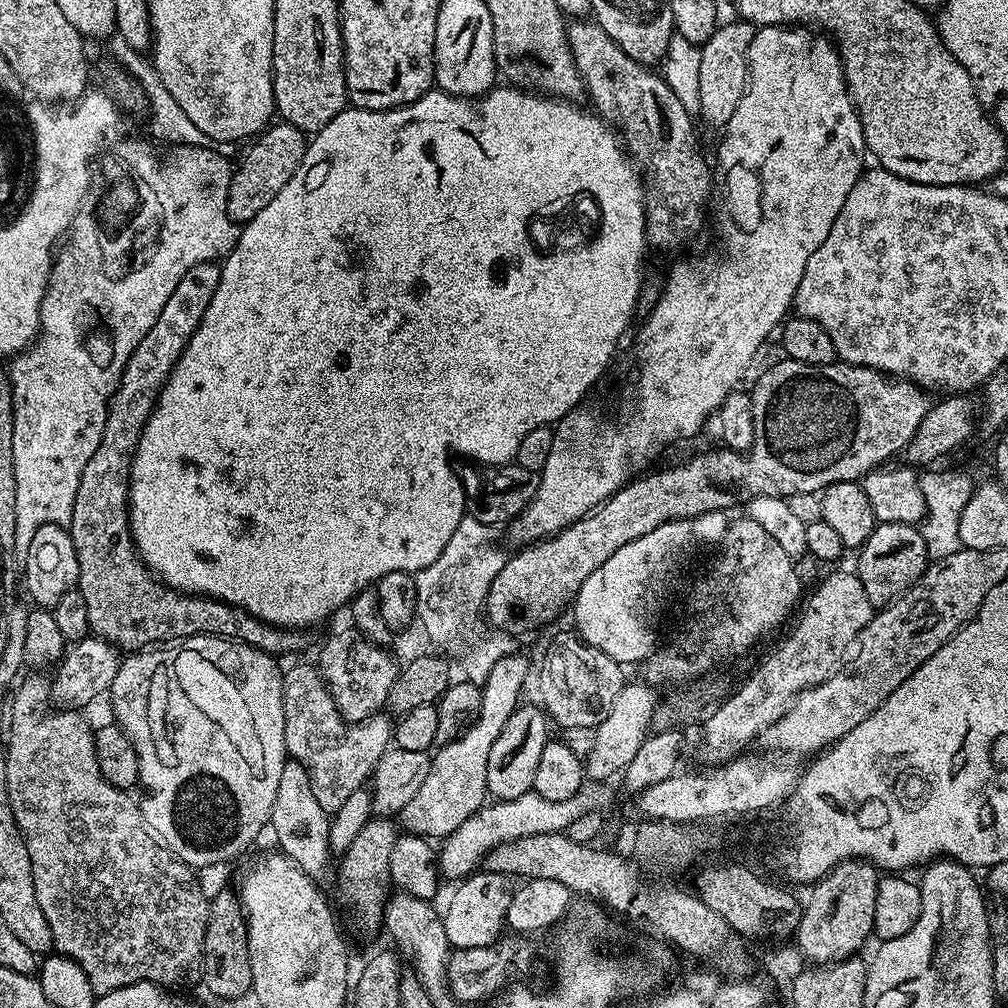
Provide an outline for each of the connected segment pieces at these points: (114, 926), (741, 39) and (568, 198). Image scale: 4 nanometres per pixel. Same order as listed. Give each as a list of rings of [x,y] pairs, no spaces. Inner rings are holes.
[[[25,675],[23,679],[19,681],[18,687],[15,689],[14,695],[10,700],[10,715],[12,714],[12,733],[6,738],[7,752],[6,758],[6,771],[7,771],[7,789],[9,790],[10,796],[10,807],[14,812],[14,821],[18,824],[18,830],[21,831],[22,838],[25,839],[26,849],[29,850],[30,854],[30,865],[33,867],[33,880],[34,880],[34,891],[38,896],[38,903],[42,906],[42,911],[46,914],[46,920],[50,924],[50,932],[53,934],[52,943],[55,951],[61,956],[69,956],[74,962],[78,962],[78,966],[82,966],[82,970],[86,970],[86,978],[90,978],[90,986],[94,986],[97,997],[106,995],[110,991],[118,990],[120,987],[130,986],[132,983],[138,983],[140,981],[148,981],[150,983],[165,985],[165,986],[176,986],[174,984],[188,984],[192,979],[201,975],[204,967],[204,943],[206,942],[206,926],[208,925],[208,906],[210,903],[209,893],[204,893],[202,885],[196,881],[197,873],[193,869],[189,868],[187,864],[183,864],[178,857],[168,849],[165,844],[161,844],[156,838],[155,832],[148,827],[148,823],[145,822],[144,816],[140,813],[140,805],[134,799],[131,800],[129,793],[122,788],[116,788],[110,782],[106,782],[106,778],[102,774],[100,769],[100,763],[98,762],[98,754],[96,753],[96,734],[93,725],[88,725],[88,720],[76,710],[56,710],[60,712],[51,712],[47,708],[47,704],[50,704],[50,680],[44,676],[28,676]]]
[[[733,18],[729,24],[717,26],[705,44],[699,45],[698,116],[716,130],[723,130],[727,126],[748,88],[748,51],[757,29],[757,25],[748,20]]]
[[[576,188],[576,192],[564,192],[564,196],[548,196],[540,208],[532,208],[524,216],[524,240],[528,240],[528,248],[540,260],[588,252],[596,240],[604,240],[604,196],[596,196],[592,188]]]

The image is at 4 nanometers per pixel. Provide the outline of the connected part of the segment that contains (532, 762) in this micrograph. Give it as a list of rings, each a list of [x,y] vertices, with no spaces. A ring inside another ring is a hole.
[[[521,703],[506,718],[506,726],[490,746],[490,762],[486,766],[486,786],[488,796],[497,801],[522,798],[522,794],[532,791],[534,786],[534,773],[538,770],[538,762],[542,758],[542,746],[546,746],[550,739],[550,720],[543,707],[535,703]]]

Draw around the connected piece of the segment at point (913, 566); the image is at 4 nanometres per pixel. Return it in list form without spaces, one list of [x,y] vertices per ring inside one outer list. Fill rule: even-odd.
[[[902,522],[877,523],[876,529],[872,531],[870,538],[866,538],[857,556],[860,557],[856,560],[854,571],[860,577],[866,596],[876,610],[891,604],[903,592],[914,587],[930,563],[921,529],[915,524]]]

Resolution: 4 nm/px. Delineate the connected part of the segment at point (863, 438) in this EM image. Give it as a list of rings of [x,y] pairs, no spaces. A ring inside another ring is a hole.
[[[787,358],[781,359],[781,361],[781,364],[776,364],[773,368],[766,369],[757,378],[756,385],[750,388],[752,417],[754,418],[754,442],[752,443],[750,454],[741,454],[732,451],[727,446],[720,446],[717,452],[698,453],[689,464],[680,464],[677,468],[666,468],[662,472],[654,472],[650,476],[644,476],[641,480],[639,478],[633,479],[625,484],[623,488],[616,491],[610,499],[605,500],[600,507],[583,516],[578,522],[566,526],[560,532],[555,532],[553,536],[547,536],[545,540],[537,540],[534,544],[521,547],[519,549],[521,552],[517,556],[509,555],[505,559],[502,570],[498,570],[498,578],[494,578],[486,605],[487,623],[493,629],[505,634],[524,632],[527,628],[540,628],[543,624],[550,623],[564,607],[565,611],[575,601],[582,582],[586,582],[586,578],[590,578],[590,574],[594,574],[594,570],[598,570],[598,566],[602,566],[602,562],[609,560],[617,550],[622,550],[622,546],[626,546],[626,542],[634,542],[634,538],[642,538],[642,534],[650,534],[650,530],[658,530],[658,526],[662,526],[671,520],[687,520],[703,512],[727,509],[727,504],[734,503],[739,496],[744,496],[743,498],[754,496],[782,496],[787,498],[794,494],[823,493],[824,489],[829,488],[834,482],[863,481],[864,475],[872,471],[873,468],[881,467],[885,462],[891,461],[894,457],[903,453],[904,449],[914,438],[922,418],[926,418],[930,407],[929,393],[921,388],[919,384],[914,384],[911,380],[901,380],[894,376],[886,376],[883,372],[876,372],[872,368],[863,368],[861,364],[837,362],[814,366],[813,364],[803,364],[797,360],[789,360]]]

